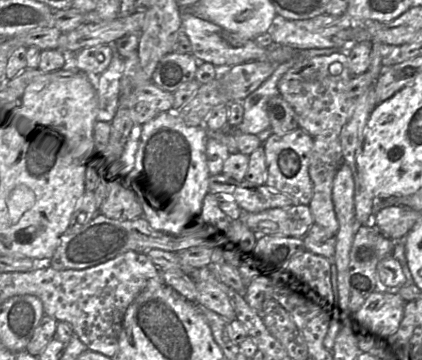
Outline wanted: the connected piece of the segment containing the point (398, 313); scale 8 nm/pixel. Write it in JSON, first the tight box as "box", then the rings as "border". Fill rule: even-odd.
{"box":[357,287,406,340],"border":[[[377,287],[367,296],[364,306],[357,310],[358,324],[366,331],[388,340],[399,330],[406,303],[396,291]]]}

